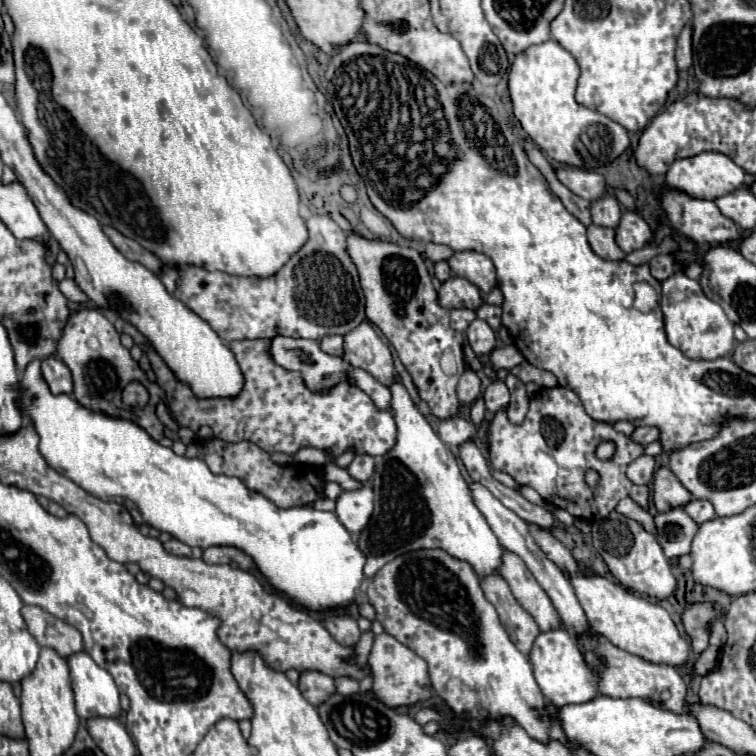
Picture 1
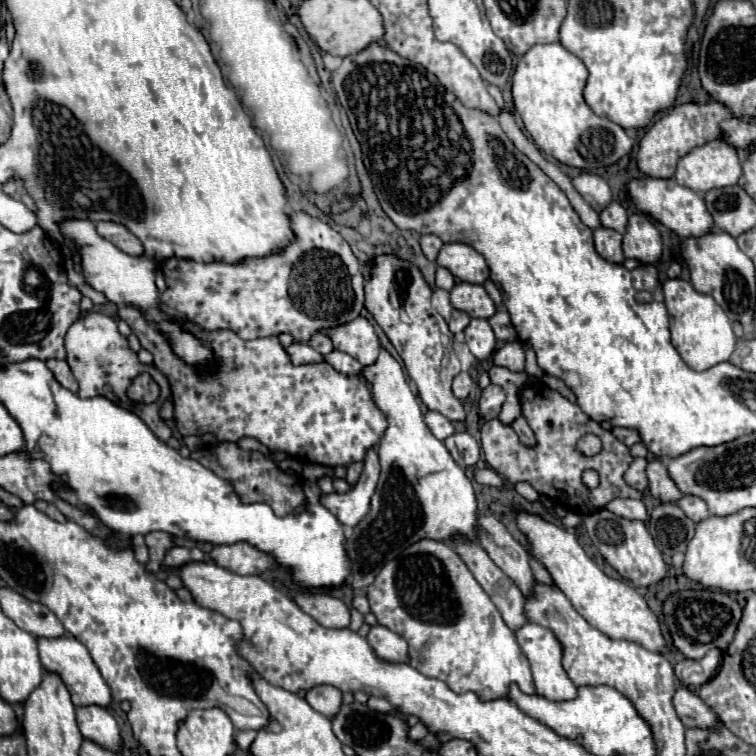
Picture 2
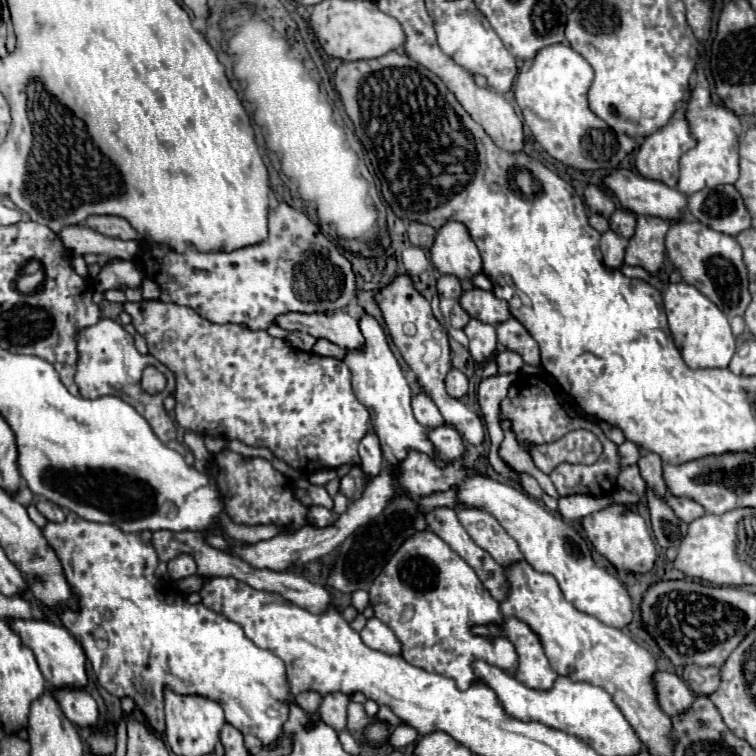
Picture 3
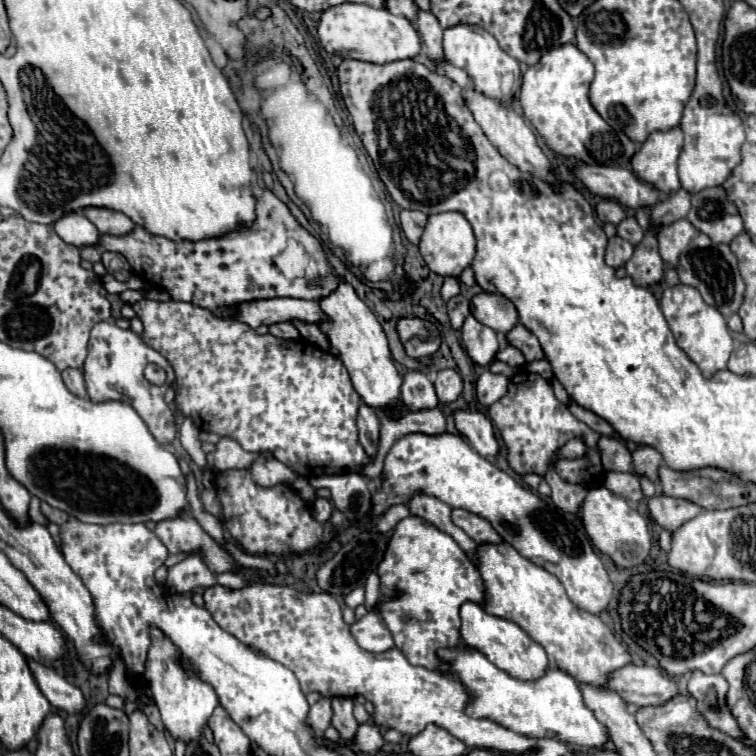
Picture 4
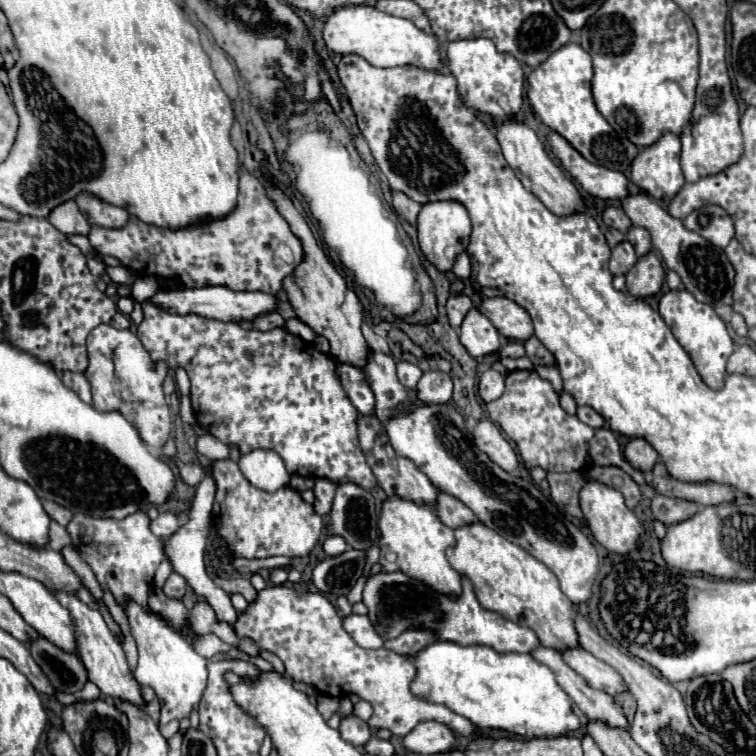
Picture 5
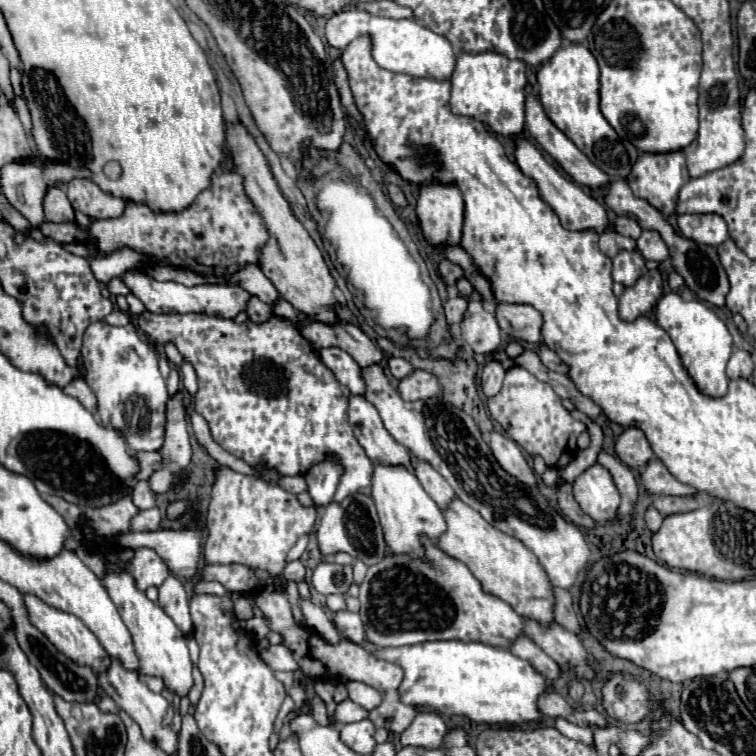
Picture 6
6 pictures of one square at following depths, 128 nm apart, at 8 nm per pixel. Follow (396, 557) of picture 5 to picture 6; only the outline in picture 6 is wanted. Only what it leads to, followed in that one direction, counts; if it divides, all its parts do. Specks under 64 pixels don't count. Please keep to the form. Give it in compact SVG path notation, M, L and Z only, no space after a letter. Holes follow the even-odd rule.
M374 464L372 472L372 498L380 516L380 524L384 528L384 538L388 544L388 552L392 554L410 554L412 558L422 558L424 548L420 544L420 536L426 534L432 540L438 540L446 530L446 522L438 504L426 494L418 478L404 466L392 464Z

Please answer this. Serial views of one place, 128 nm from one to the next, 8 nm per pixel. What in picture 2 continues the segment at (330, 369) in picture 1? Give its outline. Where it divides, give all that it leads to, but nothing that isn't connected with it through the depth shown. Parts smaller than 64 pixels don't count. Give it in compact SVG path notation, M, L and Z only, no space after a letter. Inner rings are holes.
M302 342L292 344L290 348L286 348L286 352L290 354L290 360L294 364L316 364L316 362L324 360L320 352L316 352L314 348L310 348L308 344L302 344Z

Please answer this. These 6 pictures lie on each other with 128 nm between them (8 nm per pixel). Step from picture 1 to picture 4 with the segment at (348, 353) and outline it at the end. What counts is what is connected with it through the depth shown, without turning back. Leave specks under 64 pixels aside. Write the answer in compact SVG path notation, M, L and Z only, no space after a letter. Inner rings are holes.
M276 298L276 300L250 300L248 304L240 304L236 308L236 320L258 328L260 324L276 324L276 322L288 322L294 318L300 318L310 324L318 324L324 320L324 312L314 300L288 300L288 298Z

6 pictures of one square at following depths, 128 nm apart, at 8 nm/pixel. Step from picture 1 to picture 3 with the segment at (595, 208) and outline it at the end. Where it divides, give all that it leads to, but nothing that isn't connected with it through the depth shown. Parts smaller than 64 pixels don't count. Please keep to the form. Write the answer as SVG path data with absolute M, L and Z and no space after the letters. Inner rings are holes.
M618 208L610 218L610 228L624 238L632 238L636 232L636 214Z

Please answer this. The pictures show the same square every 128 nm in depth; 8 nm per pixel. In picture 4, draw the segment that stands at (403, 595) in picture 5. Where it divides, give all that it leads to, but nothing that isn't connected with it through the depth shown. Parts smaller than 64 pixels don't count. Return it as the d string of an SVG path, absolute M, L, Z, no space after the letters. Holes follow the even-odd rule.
M474 602L462 604L460 618L462 618L462 626L460 626L462 642L468 644L470 648L484 652L490 662L494 662L498 668L506 670L514 678L522 678L522 680L538 678L548 668L548 658L546 658L544 648L540 644L536 644L518 624L492 616L492 614L484 612L480 604L474 604Z

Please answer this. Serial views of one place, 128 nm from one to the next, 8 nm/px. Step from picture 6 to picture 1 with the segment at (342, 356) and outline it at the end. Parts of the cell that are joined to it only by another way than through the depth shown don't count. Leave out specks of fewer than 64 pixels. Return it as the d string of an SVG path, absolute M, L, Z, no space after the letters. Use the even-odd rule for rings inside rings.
M362 484L362 488L352 492L342 492L336 498L336 516L352 534L360 534L368 524L372 514L372 488L370 484Z

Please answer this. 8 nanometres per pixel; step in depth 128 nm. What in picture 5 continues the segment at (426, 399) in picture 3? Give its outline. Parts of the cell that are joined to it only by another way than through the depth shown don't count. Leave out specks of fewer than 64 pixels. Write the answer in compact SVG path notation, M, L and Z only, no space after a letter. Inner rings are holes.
M400 360L400 362L396 364L396 372L398 372L398 380L400 380L406 388L410 388L410 390L416 388L416 382L418 382L420 376L422 376L422 370L420 370L416 364L410 364L410 362L406 362L406 360Z

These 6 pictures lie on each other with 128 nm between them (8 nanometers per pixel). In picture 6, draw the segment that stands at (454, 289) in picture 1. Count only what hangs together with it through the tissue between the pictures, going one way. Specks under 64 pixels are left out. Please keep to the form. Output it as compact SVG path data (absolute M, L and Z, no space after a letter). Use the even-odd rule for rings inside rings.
M498 304L496 320L500 328L516 340L524 340L528 344L538 344L542 340L542 314L528 304Z

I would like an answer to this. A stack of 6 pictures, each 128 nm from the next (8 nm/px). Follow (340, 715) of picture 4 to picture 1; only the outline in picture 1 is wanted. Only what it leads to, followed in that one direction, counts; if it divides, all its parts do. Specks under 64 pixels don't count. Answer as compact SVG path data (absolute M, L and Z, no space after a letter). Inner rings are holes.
M302 672L298 688L312 706L320 706L328 696L332 696L332 692L336 692L334 680L320 672Z

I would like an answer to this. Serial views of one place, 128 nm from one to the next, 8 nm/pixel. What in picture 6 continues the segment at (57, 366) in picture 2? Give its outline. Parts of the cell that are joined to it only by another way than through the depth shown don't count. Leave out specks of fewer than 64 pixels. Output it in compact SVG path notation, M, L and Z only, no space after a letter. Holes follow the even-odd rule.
M74 378L64 388L64 392L68 392L68 396L80 400L80 404L84 404L84 408L88 408L88 412L96 414L96 396L94 396L94 392L88 388L88 384L82 378Z

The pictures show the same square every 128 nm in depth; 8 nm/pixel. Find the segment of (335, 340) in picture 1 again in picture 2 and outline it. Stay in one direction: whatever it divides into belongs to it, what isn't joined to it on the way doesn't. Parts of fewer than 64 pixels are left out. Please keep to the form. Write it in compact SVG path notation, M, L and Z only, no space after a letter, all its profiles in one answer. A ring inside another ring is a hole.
M316 332L316 336L312 336L312 340L308 340L308 344L310 344L314 350L318 350L320 354L328 354L328 352L334 350L332 340L330 340L328 336L320 334L320 332Z

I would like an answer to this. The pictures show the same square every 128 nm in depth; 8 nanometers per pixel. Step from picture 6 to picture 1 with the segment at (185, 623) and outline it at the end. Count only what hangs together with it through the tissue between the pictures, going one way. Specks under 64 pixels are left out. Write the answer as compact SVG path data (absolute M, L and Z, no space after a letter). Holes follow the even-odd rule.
M174 538L168 540L168 542L164 542L164 550L170 552L170 554L174 554L174 556L192 556L192 548L186 546L180 540L174 540Z

